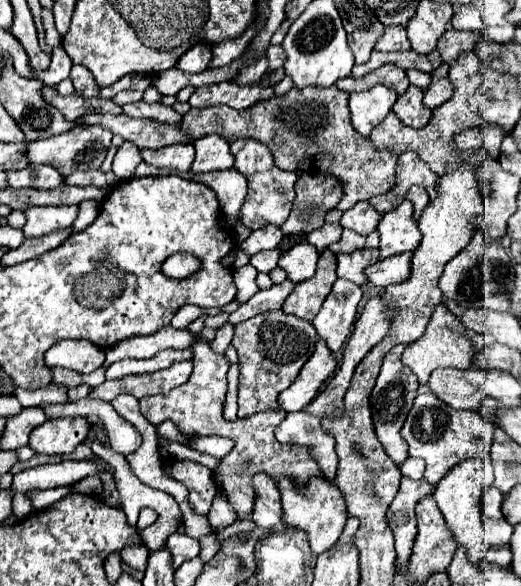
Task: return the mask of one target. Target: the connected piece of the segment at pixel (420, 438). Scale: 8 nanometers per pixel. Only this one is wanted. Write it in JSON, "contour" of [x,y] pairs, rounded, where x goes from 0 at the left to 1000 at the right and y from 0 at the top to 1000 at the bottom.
{"contour":[[[808,666],[800,672],[770,741],[785,758],[785,778],[816,785],[816,819],[823,819],[827,826],[839,826],[885,785],[939,785],[946,795],[946,727],[935,717],[927,717],[916,703],[862,696],[858,689],[827,676],[820,666]]]}

